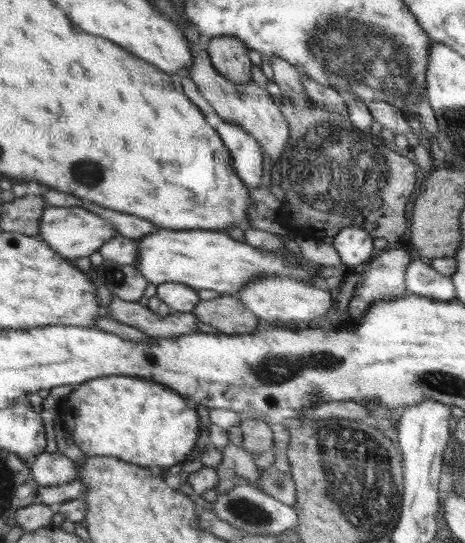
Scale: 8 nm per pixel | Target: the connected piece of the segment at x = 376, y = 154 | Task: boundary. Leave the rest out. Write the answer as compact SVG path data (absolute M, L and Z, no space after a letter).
M282 92L281 96L281 113L289 124L290 140L280 156L280 185L285 199L275 220L302 240L322 241L328 236L333 238L344 226L362 226L374 239L404 241L408 229L404 208L418 186L414 161L388 149L381 135L356 130L347 115L319 109L308 96L296 92Z

